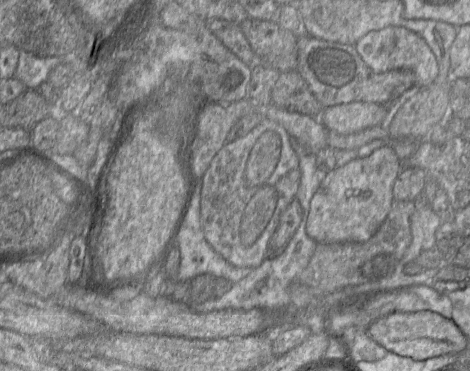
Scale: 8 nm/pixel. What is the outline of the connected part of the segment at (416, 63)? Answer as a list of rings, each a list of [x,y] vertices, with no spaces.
[[[388,26],[381,30],[370,31],[354,46],[362,60],[375,73],[407,69],[414,74],[418,87],[431,85],[439,74],[437,59],[426,41],[404,27]]]

